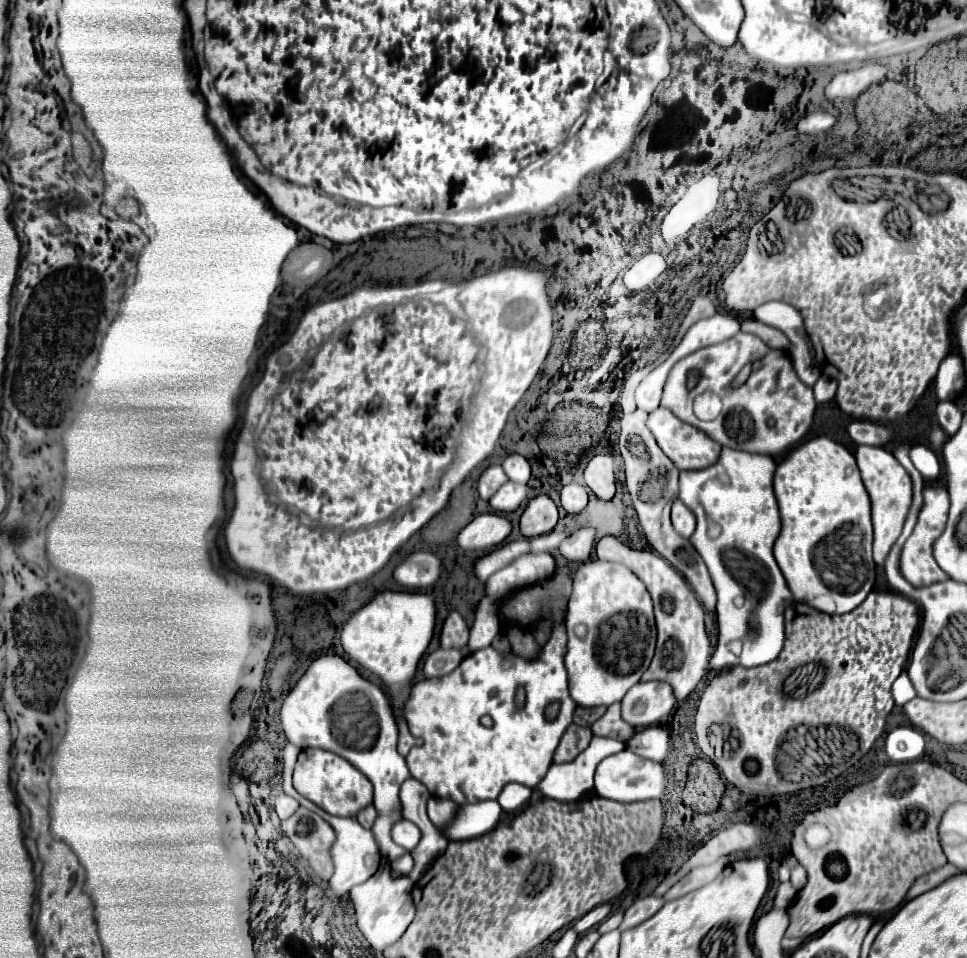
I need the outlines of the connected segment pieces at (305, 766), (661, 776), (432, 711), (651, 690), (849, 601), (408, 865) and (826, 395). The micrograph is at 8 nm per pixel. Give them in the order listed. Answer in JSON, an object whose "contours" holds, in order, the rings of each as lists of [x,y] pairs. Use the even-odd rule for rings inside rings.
{"contours":[[[[303,749],[301,751],[295,773],[293,773],[293,787],[303,797],[307,797],[315,805],[319,805],[321,809],[337,817],[355,817],[365,805],[373,801],[371,781],[363,773],[359,773],[349,761],[325,749]]],[[[627,749],[605,757],[595,771],[595,791],[601,797],[615,799],[615,801],[645,801],[645,799],[659,799],[661,787],[665,789],[665,773],[661,769],[661,763],[653,763],[649,759],[643,759]],[[613,767],[613,769],[611,769]]],[[[563,617],[563,623],[553,627],[549,641],[541,647],[537,657],[533,659],[519,657],[513,669],[507,671],[501,669],[499,665],[501,653],[493,647],[485,647],[475,653],[469,653],[461,661],[461,665],[449,675],[419,681],[413,687],[413,693],[405,705],[405,719],[411,729],[411,735],[419,739],[419,743],[407,755],[407,767],[411,771],[411,777],[419,779],[433,797],[451,799],[459,805],[497,799],[507,783],[521,783],[533,789],[551,767],[553,751],[559,745],[559,739],[565,733],[565,729],[573,723],[573,713],[577,709],[577,703],[571,699],[567,689],[567,669],[563,663],[565,651],[567,651],[567,631]],[[519,685],[527,693],[527,703],[523,711],[515,709],[515,691]],[[553,701],[561,703],[561,711],[555,721],[547,721],[545,709]],[[485,715],[493,719],[491,727],[481,725],[481,717]]],[[[649,681],[633,685],[621,701],[623,721],[643,729],[665,719],[675,707],[673,691],[667,683]]],[[[813,437],[797,445],[779,463],[773,487],[783,521],[781,533],[773,547],[773,555],[779,569],[783,571],[793,599],[829,615],[843,615],[853,611],[857,605],[865,601],[875,583],[875,561],[871,555],[871,499],[861,483],[853,449],[829,437]]],[[[407,853],[407,855],[403,855],[401,859],[397,859],[395,861],[395,871],[397,873],[401,873],[401,875],[409,875],[411,873],[411,869],[413,869],[413,857]]],[[[823,375],[813,387],[817,403],[829,403],[835,397],[835,387],[837,387],[837,383],[833,379],[829,379],[827,375]]]]}

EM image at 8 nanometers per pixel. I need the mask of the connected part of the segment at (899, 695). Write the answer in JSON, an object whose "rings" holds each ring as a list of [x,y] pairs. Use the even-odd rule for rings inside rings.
{"rings":[[[903,671],[903,673],[895,679],[895,683],[893,683],[893,699],[895,699],[897,705],[905,705],[905,703],[907,703],[911,697],[915,697],[915,695],[917,695],[917,693],[915,693],[913,685],[911,685],[907,673]]]}

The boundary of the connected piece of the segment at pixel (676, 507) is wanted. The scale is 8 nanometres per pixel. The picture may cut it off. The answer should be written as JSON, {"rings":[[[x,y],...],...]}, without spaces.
{"rings":[[[675,501],[673,503],[673,513],[671,519],[675,523],[675,531],[679,531],[679,535],[683,537],[691,537],[695,531],[695,515],[691,509],[687,509],[687,505],[683,501]]]}

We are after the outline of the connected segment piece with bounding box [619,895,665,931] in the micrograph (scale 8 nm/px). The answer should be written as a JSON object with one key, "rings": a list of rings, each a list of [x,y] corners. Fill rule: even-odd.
{"rings":[[[649,895],[649,897],[643,897],[639,901],[635,901],[627,911],[625,911],[625,919],[619,927],[619,931],[627,931],[643,921],[647,921],[649,917],[653,917],[661,907],[665,905],[665,899],[663,897],[655,897],[655,895]]]}

